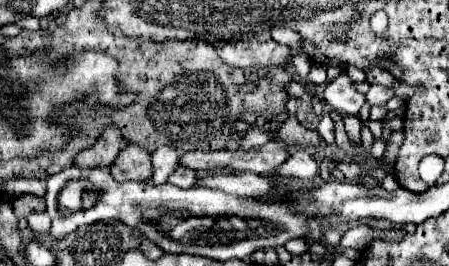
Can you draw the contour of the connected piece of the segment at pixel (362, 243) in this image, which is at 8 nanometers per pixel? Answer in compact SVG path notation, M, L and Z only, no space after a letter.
M352 226L350 230L344 232L340 244L344 248L356 248L356 250L366 250L370 246L370 242L374 238L384 238L384 240L390 240L390 230L382 232L382 230L372 230L368 226Z

